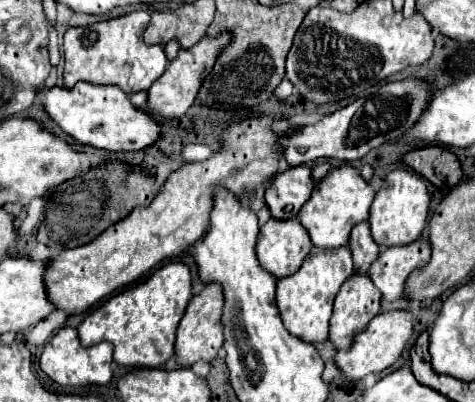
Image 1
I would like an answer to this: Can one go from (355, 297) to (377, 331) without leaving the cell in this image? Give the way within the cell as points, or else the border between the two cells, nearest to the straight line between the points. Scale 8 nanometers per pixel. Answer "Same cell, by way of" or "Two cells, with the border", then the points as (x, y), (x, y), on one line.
Two cells, with the border (336, 350), (349, 348), (353, 344), (355, 337), (360, 332), (365, 331), (368, 324), (380, 313)

